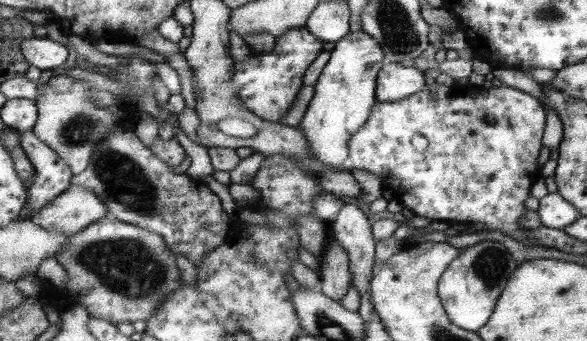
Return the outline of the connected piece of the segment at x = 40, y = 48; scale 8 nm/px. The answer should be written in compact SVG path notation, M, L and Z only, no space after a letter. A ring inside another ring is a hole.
M33 35L31 38L24 38L19 44L25 61L40 71L62 65L68 56L68 50L63 45L47 37Z

